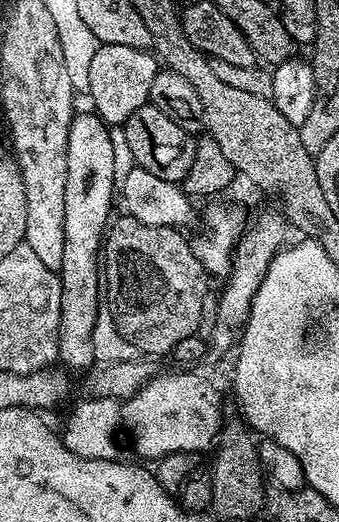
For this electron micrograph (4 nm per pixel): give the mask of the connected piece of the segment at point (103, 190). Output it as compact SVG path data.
M80 111L69 126L69 174L65 174L65 251L57 270L61 282L59 319L59 358L64 369L87 368L95 360L95 323L101 307L101 249L112 219L111 199L117 196L117 177L113 170L113 142L108 125L94 111Z

